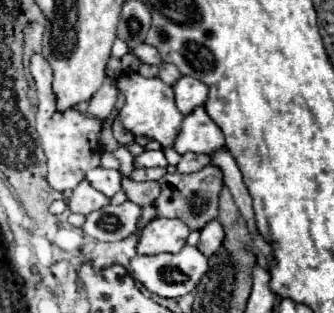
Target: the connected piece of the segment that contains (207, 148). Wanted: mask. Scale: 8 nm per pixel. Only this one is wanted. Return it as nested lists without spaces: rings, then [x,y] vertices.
[[[200,108],[182,120],[182,128],[174,140],[174,150],[178,154],[196,152],[212,156],[214,152],[228,150],[228,146],[220,126],[216,126],[216,122],[206,114],[206,110]]]

